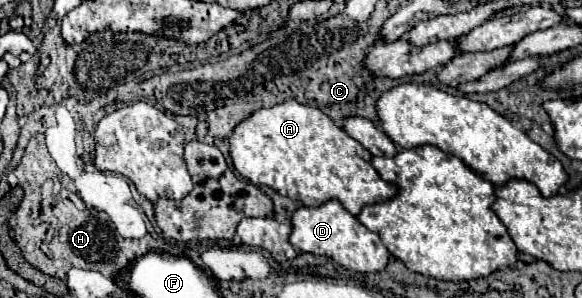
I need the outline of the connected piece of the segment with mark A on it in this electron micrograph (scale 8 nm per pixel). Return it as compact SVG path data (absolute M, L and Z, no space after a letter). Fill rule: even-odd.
M294 99L288 103L274 105L270 109L260 109L244 119L230 137L230 155L236 171L254 185L266 185L276 189L306 207L318 207L330 199L340 201L352 215L358 215L366 205L382 203L398 193L398 187L384 181L372 167L372 153L364 149L356 139L352 139L344 129L340 129L326 113L318 107L300 105Z

